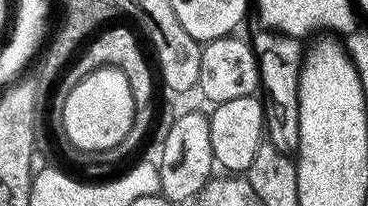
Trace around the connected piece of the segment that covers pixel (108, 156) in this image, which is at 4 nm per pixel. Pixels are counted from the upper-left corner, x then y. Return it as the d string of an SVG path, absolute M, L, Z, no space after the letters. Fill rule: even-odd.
M127 24L124 25L116 25L113 29L105 28L103 31L97 32L83 46L82 52L79 54L79 57L81 56L80 62L78 62L79 57L75 62L75 65L77 64L77 74L80 75L92 73L95 69L109 68L122 71L122 75L126 75L126 83L130 83L130 91L134 95L136 114L134 115L132 126L126 135L126 139L122 139L122 143L118 143L112 149L103 149L97 153L87 154L86 160L92 165L97 165L100 169L106 168L107 165L116 165L119 161L126 160L143 143L144 136L147 135L148 128L152 125L152 100L156 97L157 85L157 82L154 80L154 69L150 61L150 66L148 66L148 61L144 58L144 53L140 50L139 43L136 42L137 34ZM104 31L105 33L103 33ZM152 77L154 82L152 82Z

